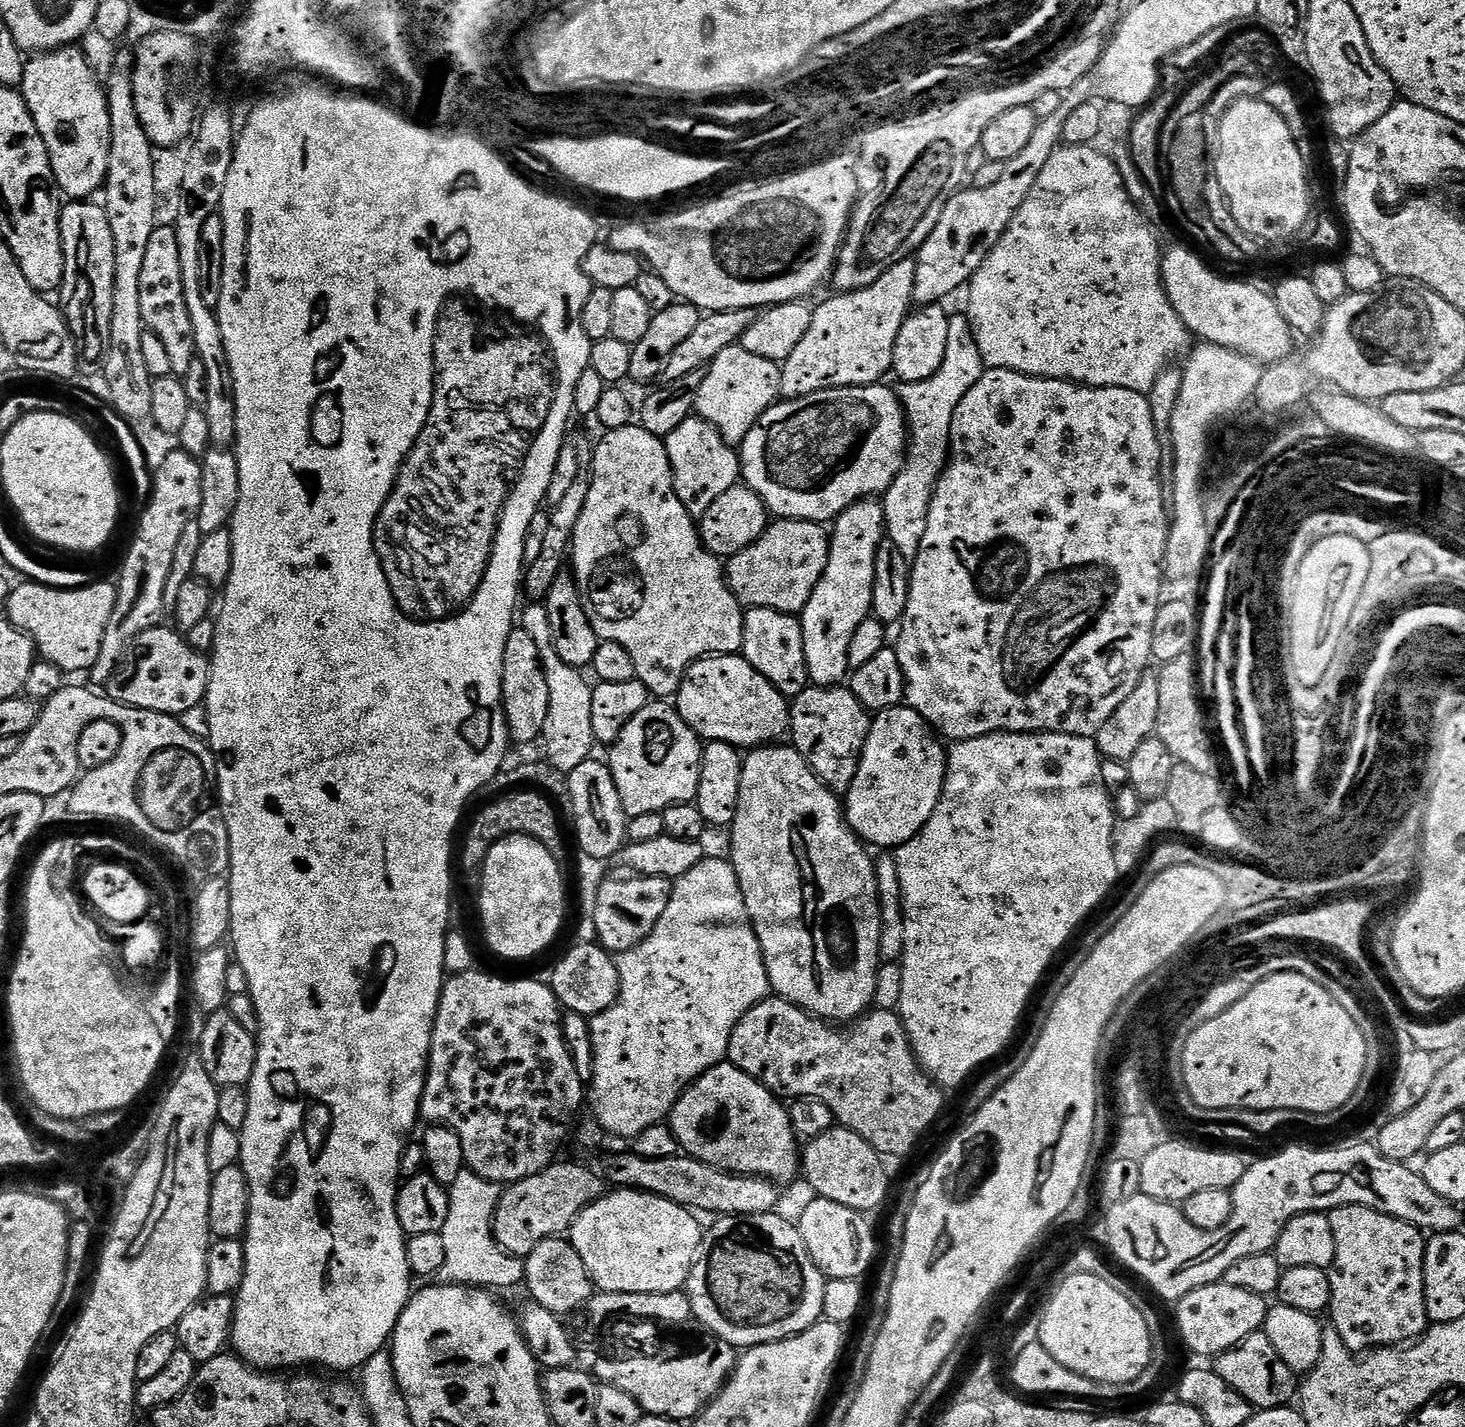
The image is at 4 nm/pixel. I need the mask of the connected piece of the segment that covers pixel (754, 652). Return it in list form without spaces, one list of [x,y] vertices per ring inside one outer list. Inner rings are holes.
[[[749,608],[743,613],[744,622],[744,647],[742,654],[776,687],[781,694],[795,698],[802,694],[802,690],[810,687],[808,667],[804,661],[804,639],[802,626],[795,615],[770,610],[769,608]]]

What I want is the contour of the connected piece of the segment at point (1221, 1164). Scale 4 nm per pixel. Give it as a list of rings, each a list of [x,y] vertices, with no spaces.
[[[1168,1140],[1165,1144],[1156,1142],[1150,1154],[1140,1160],[1141,1182],[1138,1185],[1143,1195],[1163,1204],[1182,1206],[1186,1198],[1202,1190],[1229,1190],[1236,1187],[1242,1174],[1248,1169],[1249,1161],[1236,1152],[1215,1152],[1212,1148],[1199,1148],[1184,1140]]]

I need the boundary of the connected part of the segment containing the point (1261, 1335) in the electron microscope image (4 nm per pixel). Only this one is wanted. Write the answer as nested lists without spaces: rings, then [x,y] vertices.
[[[1264,1331],[1255,1332],[1246,1337],[1238,1346],[1226,1350],[1222,1355],[1215,1357],[1214,1367],[1218,1378],[1230,1382],[1242,1398],[1252,1403],[1253,1409],[1282,1408],[1291,1405],[1298,1396],[1298,1376],[1282,1362],[1278,1350],[1274,1350],[1270,1338],[1266,1338]]]

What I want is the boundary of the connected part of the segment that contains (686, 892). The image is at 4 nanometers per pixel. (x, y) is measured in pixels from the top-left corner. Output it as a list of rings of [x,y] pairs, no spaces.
[[[706,858],[694,866],[694,870],[686,870],[672,886],[670,902],[666,902],[666,910],[662,918],[658,918],[658,926],[650,930],[648,937],[638,946],[619,953],[615,957],[618,978],[620,979],[620,998],[617,1004],[610,1006],[610,1010],[602,1010],[602,1014],[591,1017],[590,1042],[592,1043],[592,1079],[586,1088],[586,1104],[592,1112],[591,1119],[604,1128],[609,1137],[628,1136],[635,1138],[642,1134],[642,1130],[650,1130],[650,1126],[665,1123],[672,1115],[672,1107],[678,1102],[678,1098],[692,1085],[702,1074],[706,1074],[714,1066],[725,1063],[728,1059],[728,1047],[730,1046],[730,1034],[738,1022],[756,1004],[769,999],[770,985],[768,983],[768,971],[764,961],[764,951],[760,949],[758,938],[752,929],[752,923],[748,921],[746,902],[742,898],[742,890],[738,882],[738,874],[734,870],[731,859],[712,860]]]

